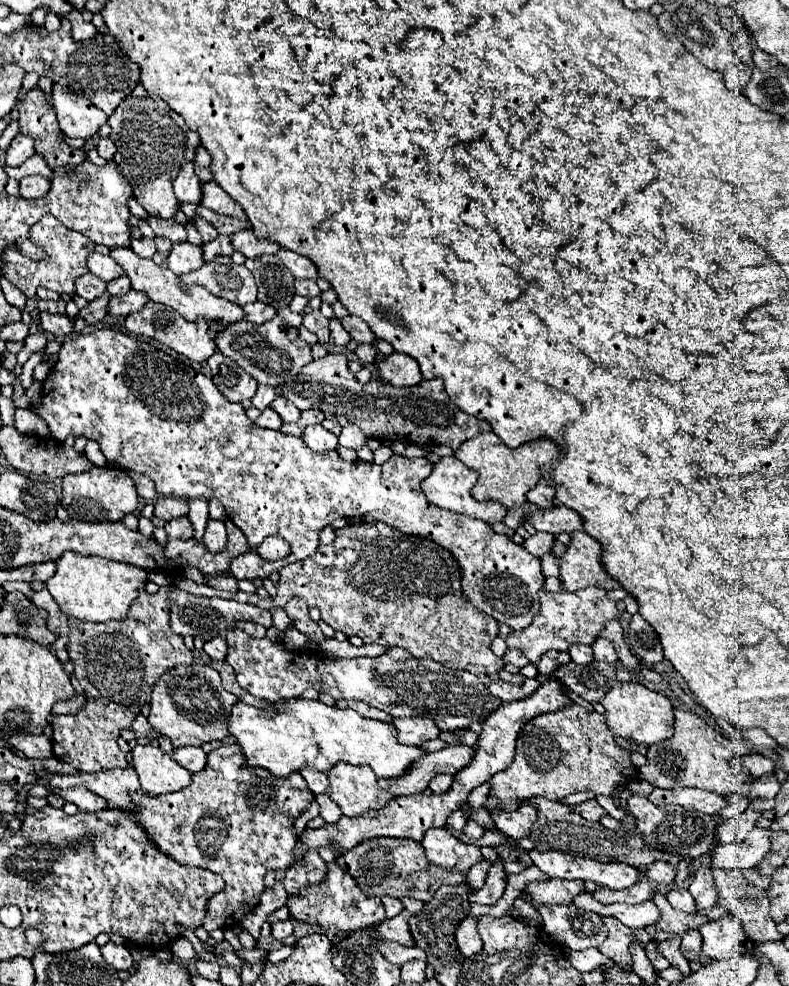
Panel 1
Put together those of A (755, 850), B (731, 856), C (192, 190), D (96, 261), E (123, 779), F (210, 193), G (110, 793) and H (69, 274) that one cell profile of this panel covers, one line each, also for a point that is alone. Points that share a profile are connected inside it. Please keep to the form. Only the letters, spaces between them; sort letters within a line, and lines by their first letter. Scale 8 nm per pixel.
A B
C
D
E G
F
H

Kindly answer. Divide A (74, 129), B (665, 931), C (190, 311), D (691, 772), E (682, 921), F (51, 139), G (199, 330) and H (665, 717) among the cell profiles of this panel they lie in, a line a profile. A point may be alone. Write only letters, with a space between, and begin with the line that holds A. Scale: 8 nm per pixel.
A
B E
C
D
F
G
H

